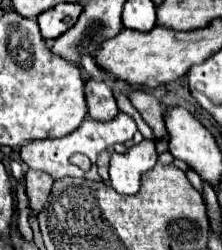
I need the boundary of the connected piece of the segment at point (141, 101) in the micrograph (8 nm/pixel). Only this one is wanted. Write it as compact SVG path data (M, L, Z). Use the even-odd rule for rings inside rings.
M128 86L128 90L130 90L128 98L130 98L132 106L134 106L134 108L142 114L142 118L154 128L156 136L166 136L166 128L164 128L164 120L162 120L162 116L164 116L162 104L160 104L152 94L146 94L144 90L138 90L138 88L134 88L134 86Z

